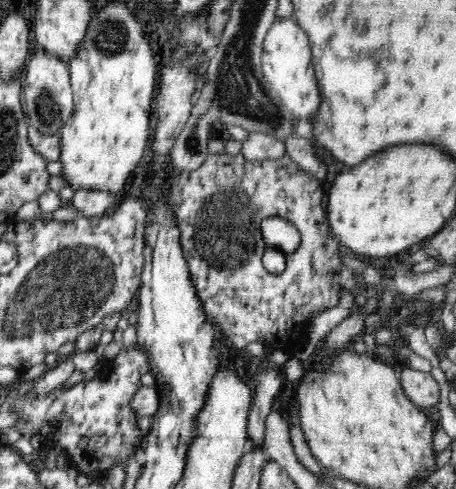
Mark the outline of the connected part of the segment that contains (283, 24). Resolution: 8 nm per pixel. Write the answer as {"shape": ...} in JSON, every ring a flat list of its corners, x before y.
{"shape":[[294,17,275,20,268,29,263,42,261,67,269,86,282,100,282,104,299,120,312,123,312,116,322,104,319,83,312,65,309,36,300,28]]}

